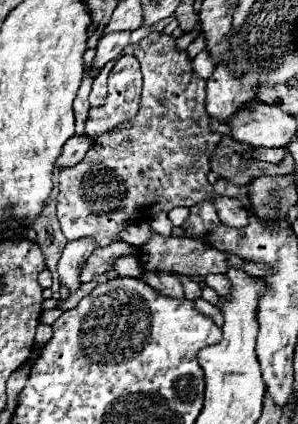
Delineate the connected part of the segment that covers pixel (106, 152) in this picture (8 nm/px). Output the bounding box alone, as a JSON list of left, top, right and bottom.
[58,33,250,245]

